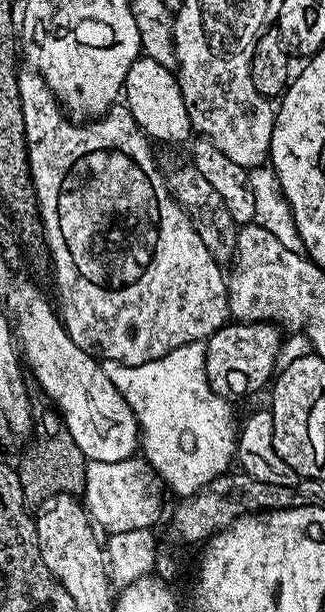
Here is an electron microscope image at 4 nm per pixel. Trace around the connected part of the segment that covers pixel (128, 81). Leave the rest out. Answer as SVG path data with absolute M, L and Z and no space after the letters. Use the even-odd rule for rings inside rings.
M141 54L136 58L135 67L125 78L123 86L126 95L131 95L130 109L137 126L152 141L179 144L182 140L187 142L192 139L193 129L189 122L185 98L181 94L176 73L172 69L161 66L161 62Z

